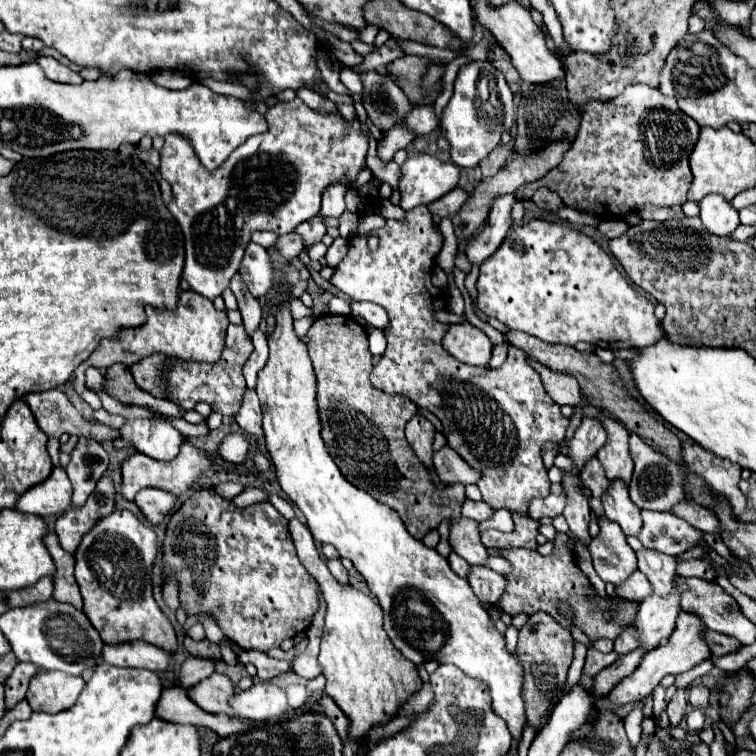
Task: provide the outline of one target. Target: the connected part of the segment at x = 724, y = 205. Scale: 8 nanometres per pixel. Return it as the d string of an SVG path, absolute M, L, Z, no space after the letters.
M709 195L705 197L701 203L701 221L703 225L713 233L713 235L721 235L727 237L731 235L737 227L739 227L739 211L725 199L721 199L721 195Z

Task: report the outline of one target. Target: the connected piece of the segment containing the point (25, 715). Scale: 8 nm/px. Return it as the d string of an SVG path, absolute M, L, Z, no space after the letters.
M26 699L21 700L12 710L15 713L15 720L25 720L31 717L33 710Z

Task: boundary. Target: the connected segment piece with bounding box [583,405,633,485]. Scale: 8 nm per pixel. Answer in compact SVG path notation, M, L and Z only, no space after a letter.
M585 407L583 415L599 415L601 423L607 429L607 443L605 447L597 453L599 463L605 469L605 475L609 481L613 479L621 479L625 485L629 485L631 481L631 473L633 473L633 461L629 455L629 431L619 423L613 421L609 417L605 417L601 411L597 411L595 407Z

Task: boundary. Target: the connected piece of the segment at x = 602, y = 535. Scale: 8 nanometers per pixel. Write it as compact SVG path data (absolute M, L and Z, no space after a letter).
M597 517L597 523L599 535L587 547L593 557L593 567L605 583L619 585L633 571L637 571L635 551L627 545L625 535L617 523L605 517Z

